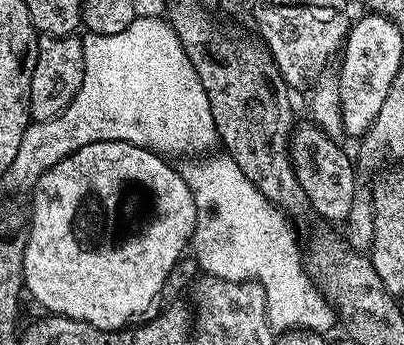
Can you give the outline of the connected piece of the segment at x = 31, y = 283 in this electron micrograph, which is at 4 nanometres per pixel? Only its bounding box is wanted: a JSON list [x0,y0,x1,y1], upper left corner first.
[22,141,196,329]

